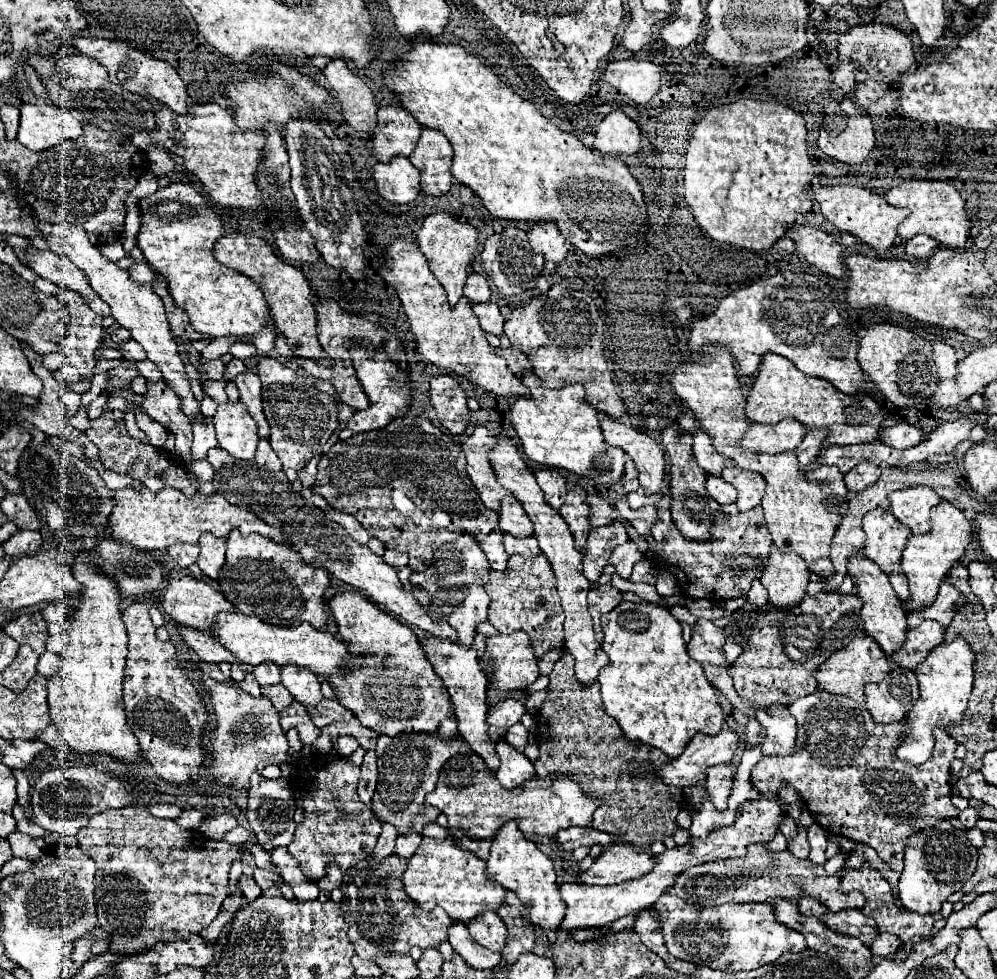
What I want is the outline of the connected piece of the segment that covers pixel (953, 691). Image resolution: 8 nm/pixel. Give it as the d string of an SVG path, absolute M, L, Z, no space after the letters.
M957 639L955 643L941 643L937 645L923 665L917 669L917 681L919 681L919 699L911 713L905 717L909 721L909 737L899 745L897 755L903 761L909 761L913 765L925 763L933 753L933 729L941 727L947 729L949 725L957 725L963 717L963 711L967 707L971 687L973 687L973 665L975 657L971 653L971 647L963 643L963 639Z

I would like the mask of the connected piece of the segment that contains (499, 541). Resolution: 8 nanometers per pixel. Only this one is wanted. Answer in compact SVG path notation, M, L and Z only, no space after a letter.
M493 531L485 541L481 541L481 549L485 551L485 555L487 555L489 563L491 563L491 569L495 569L495 571L505 571L509 555L505 553L503 533L501 533L501 531Z

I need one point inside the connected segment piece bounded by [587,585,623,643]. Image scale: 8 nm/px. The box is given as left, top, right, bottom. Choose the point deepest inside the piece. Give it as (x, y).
(603, 600)

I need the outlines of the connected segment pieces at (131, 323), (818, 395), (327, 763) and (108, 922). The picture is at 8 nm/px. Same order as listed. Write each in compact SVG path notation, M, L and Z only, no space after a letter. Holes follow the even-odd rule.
M35 219L35 225L37 229L43 233L47 245L51 251L55 251L57 255L61 257L67 257L69 261L73 261L89 279L89 285L93 287L93 291L97 293L97 297L101 297L109 307L111 307L111 313L115 317L115 321L119 325L123 325L125 329L131 331L131 337L143 345L143 349L147 351L147 357L159 367L159 371L163 373L163 379L165 383L181 397L183 401L183 411L187 413L187 417L191 421L195 421L197 417L203 417L201 415L201 409L199 409L199 401L193 399L193 393L189 389L189 379L187 379L187 373L185 373L185 365L179 357L179 351L177 351L177 343L173 341L173 333L169 329L169 321L165 317L165 309L163 309L163 303L161 299L153 293L151 285L147 283L137 283L137 281L131 281L129 273L125 269L119 269L115 263L111 263L109 259L105 259L101 255L101 251L89 241L87 233L79 227L79 225L67 225L67 223L55 223L55 225L45 225L45 223L39 223Z
M771 353L763 359L763 365L759 367L755 385L747 397L745 411L749 421L753 423L777 423L783 419L795 419L807 427L825 427L829 433L823 441L823 447L879 441L881 423L885 419L879 403L871 395L863 393L859 397L853 397L839 393L829 381L807 377L805 373L799 373L789 359Z
M313 755L311 761L297 757L293 761L295 775L289 779L289 785L295 789L295 777L301 781L301 801L303 801L303 821L295 829L295 839L287 851L301 863L303 873L311 881L323 879L325 869L337 861L341 871L351 869L357 861L363 861L371 855L375 841L381 833L381 821L371 813L371 809L359 801L357 781L359 767L345 757ZM315 757L321 757L315 761Z
M133 803L123 809L107 809L91 817L89 825L75 835L77 847L97 863L95 897L99 925L111 933L113 953L137 953L147 951L155 943L187 941L189 935L201 933L217 915L229 893L227 879L235 859L241 859L245 847L256 843L254 838L245 845L229 845L225 841L213 841L197 831L179 827L173 819L153 817L145 805Z

